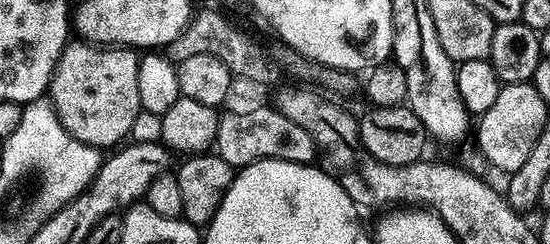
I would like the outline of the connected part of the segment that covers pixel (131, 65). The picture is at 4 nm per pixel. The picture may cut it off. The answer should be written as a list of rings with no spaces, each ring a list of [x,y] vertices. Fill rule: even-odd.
[[[87,40],[67,41],[48,91],[54,111],[70,134],[90,146],[114,148],[143,113],[138,79],[139,51],[125,46],[99,46]]]

